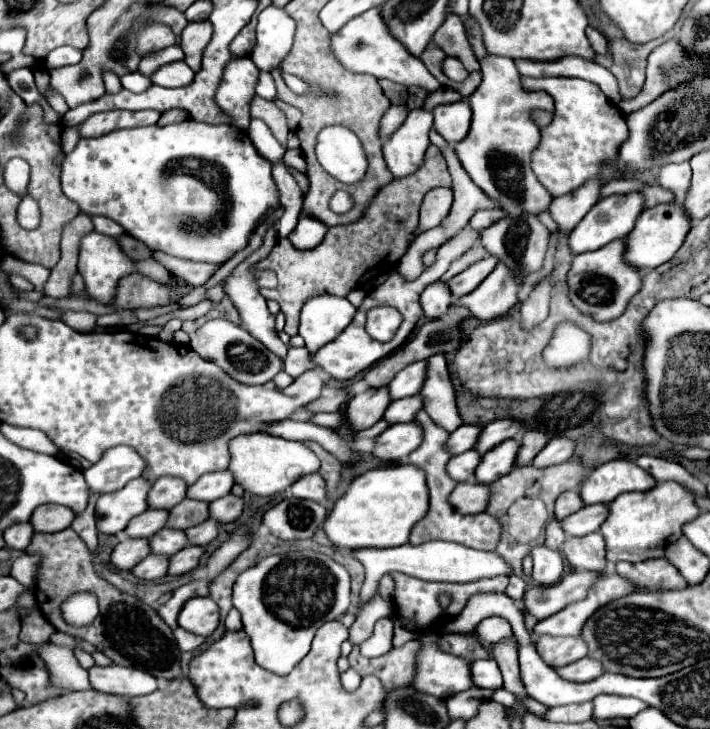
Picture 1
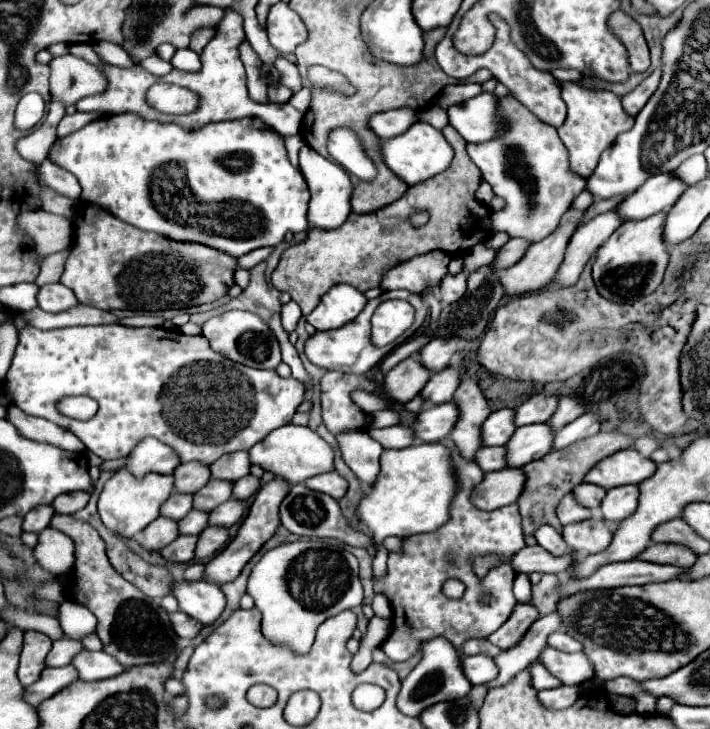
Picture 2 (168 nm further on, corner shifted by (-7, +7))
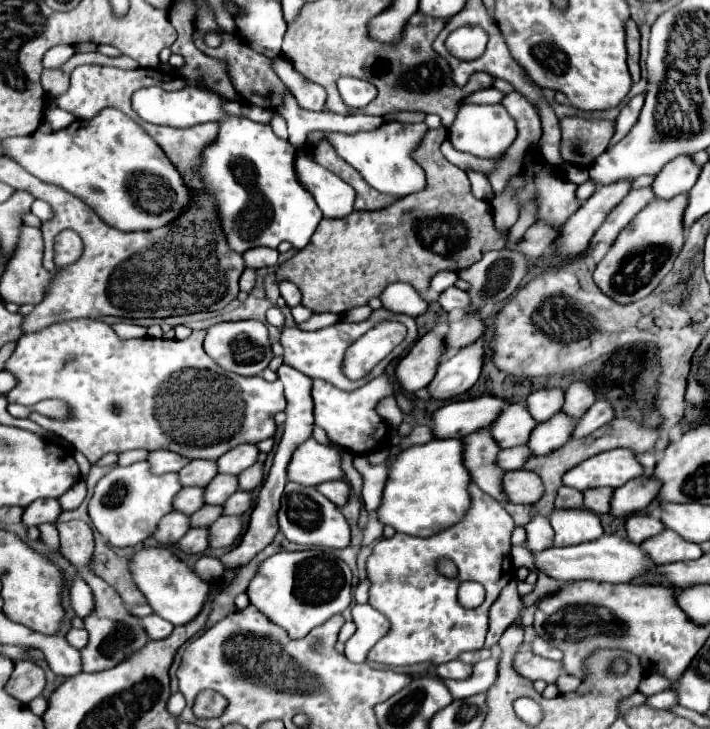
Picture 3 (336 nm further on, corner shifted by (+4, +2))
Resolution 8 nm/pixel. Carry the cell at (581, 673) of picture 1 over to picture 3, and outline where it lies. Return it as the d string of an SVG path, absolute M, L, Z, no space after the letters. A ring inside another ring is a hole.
M521 650L515 656L515 668L521 676L529 680L545 680L547 684L555 684L557 678L563 674L563 664L537 656L531 650Z

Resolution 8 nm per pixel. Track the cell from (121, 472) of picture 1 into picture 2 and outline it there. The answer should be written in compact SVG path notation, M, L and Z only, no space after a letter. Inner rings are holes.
M148 437L140 441L134 451L130 453L130 459L126 461L126 469L130 469L136 477L144 477L144 473L174 473L174 469L180 465L180 457L168 449L168 445Z

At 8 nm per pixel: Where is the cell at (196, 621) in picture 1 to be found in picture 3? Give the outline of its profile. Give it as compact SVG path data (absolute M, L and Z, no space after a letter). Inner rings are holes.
M143 548L131 558L129 566L133 580L137 582L137 588L145 594L153 612L173 622L175 626L189 624L203 610L205 600L209 598L211 584L193 574L193 570L185 562L181 562L169 548Z

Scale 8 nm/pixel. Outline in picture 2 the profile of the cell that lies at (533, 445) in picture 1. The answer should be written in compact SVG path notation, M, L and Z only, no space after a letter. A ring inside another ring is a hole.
M562 397L560 399L560 407L558 411L554 413L554 417L548 421L548 425L558 431L562 429L564 425L572 423L576 417L580 417L584 413L584 407L580 405L580 401L576 401L576 397Z

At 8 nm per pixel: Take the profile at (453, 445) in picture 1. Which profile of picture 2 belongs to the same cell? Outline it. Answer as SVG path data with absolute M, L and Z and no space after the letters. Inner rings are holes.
M514 409L494 411L482 425L484 445L506 445L506 441L510 441L512 433L516 431L514 417L516 417Z

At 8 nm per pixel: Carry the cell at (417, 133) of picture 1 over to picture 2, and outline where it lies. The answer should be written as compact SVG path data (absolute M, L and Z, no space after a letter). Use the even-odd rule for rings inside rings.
M416 121L402 135L396 135L396 137L392 137L388 141L382 139L380 147L382 147L384 163L390 167L390 171L396 177L404 179L406 185L418 185L420 181L426 181L428 177L448 169L448 165L452 163L452 157L454 157L452 147L444 139L444 135L438 129L434 129L432 125L424 123L424 121Z

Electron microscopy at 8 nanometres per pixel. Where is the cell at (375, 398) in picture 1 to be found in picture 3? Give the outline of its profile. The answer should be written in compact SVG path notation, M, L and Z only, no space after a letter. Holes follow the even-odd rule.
M433 332L421 336L409 350L409 354L405 354L395 366L395 378L401 384L401 388L407 394L425 388L433 380L433 374L437 372L443 352L445 350L441 336Z

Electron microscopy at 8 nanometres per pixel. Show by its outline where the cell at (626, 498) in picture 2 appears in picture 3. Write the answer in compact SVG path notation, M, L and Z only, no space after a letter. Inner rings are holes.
M651 476L633 478L631 482L619 486L611 496L611 510L613 518L625 518L629 514L645 510L651 500L657 496L657 482Z

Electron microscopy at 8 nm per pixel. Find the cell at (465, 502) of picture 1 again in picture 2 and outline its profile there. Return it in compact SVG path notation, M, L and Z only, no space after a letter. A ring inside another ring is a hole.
M504 467L500 471L486 473L484 481L476 485L472 503L478 509L494 511L518 501L524 491L524 471L520 467Z

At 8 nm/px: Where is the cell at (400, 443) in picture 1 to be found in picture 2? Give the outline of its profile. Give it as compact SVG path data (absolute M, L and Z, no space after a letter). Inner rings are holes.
M454 401L434 405L432 409L426 409L418 415L418 421L414 425L414 435L424 443L436 443L444 441L452 427L456 425L460 415L460 409Z

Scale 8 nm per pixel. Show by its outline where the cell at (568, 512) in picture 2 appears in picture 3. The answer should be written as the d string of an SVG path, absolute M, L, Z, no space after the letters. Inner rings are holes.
M561 486L555 498L555 510L579 510L581 508L581 492Z

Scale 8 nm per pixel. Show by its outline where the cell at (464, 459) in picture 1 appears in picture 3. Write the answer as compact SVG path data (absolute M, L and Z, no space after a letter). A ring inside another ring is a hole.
M515 446L515 448L507 448L507 450L501 450L497 454L497 466L503 468L503 470L517 470L525 464L525 460L531 456L529 448L525 446Z

